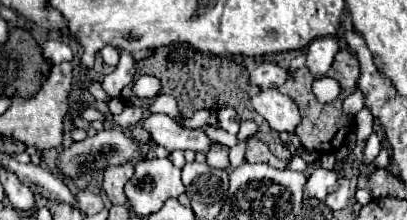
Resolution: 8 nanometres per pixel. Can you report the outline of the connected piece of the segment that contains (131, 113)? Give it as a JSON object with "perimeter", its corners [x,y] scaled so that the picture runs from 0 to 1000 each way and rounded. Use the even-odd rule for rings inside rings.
{"perimeter":[[[307,473],[307,491],[302,491],[297,518],[268,527],[268,536],[273,536],[283,564],[292,564],[292,573],[317,582],[317,573],[327,573],[327,564],[346,536],[346,491],[327,491],[322,473]]]}

